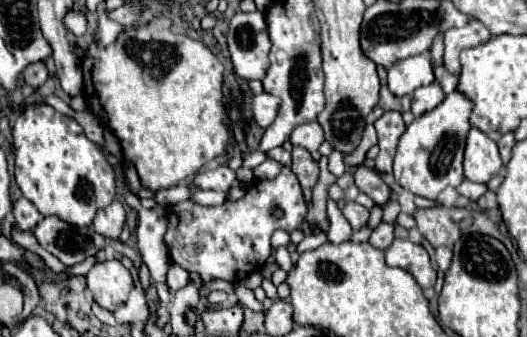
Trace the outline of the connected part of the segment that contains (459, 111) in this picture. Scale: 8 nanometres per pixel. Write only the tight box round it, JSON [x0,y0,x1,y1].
[393,91,473,199]

